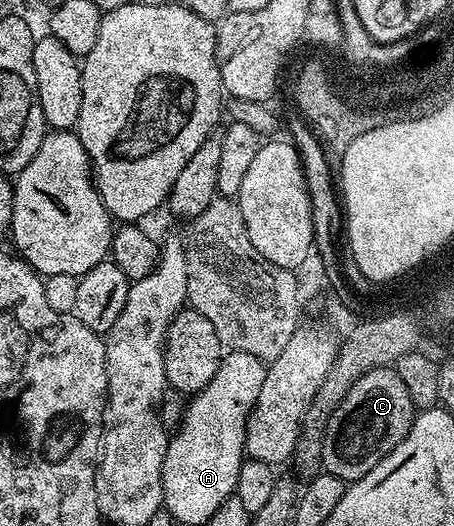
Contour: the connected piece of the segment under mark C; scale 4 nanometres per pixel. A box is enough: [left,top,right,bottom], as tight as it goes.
[320,366,417,481]

